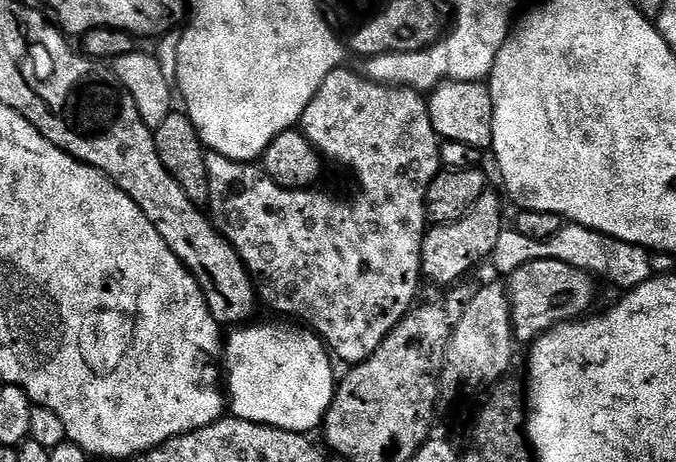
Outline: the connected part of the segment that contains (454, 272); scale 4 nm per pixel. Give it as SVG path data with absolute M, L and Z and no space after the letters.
M486 190L474 206L462 218L452 224L437 224L429 227L424 234L422 254L420 255L420 270L425 281L433 280L436 284L452 286L463 281L471 268L491 257L494 246L497 245L499 235L506 229L504 212L500 209L499 191Z

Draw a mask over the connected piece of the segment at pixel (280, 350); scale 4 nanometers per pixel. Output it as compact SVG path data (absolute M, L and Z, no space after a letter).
M295 323L256 324L236 326L227 333L222 344L222 368L226 373L226 404L231 415L238 420L265 424L287 432L312 434L324 422L330 402L336 397L338 372L332 369L333 357L323 340L307 327L295 328Z

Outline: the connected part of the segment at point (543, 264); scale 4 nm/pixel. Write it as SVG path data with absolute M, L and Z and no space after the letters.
M542 258L519 266L518 270L506 276L512 311L512 335L521 345L528 346L550 329L583 317L596 300L594 281L592 273L566 262L555 261L554 258Z

